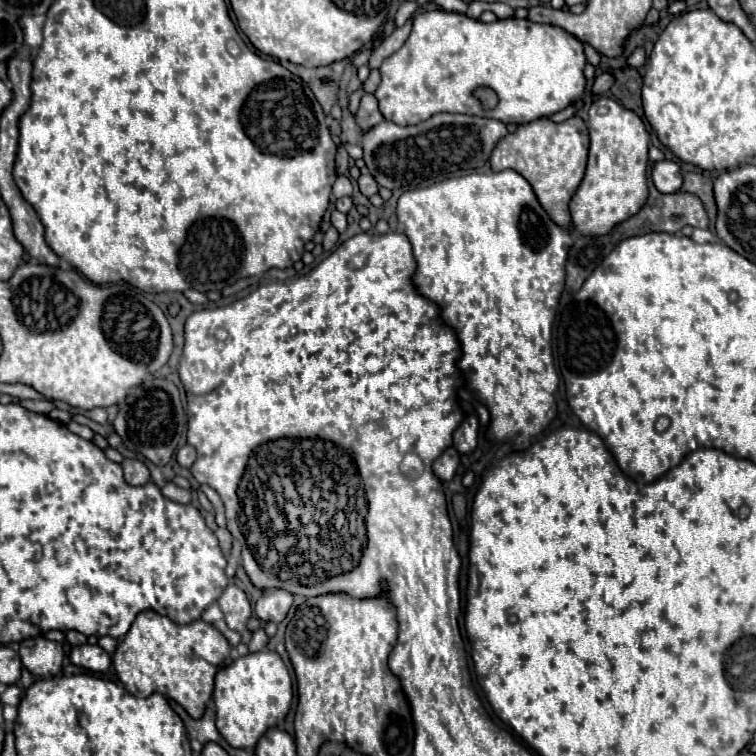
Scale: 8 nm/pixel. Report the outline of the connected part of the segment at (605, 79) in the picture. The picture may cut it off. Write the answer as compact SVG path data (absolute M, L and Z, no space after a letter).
M601 73L597 79L595 79L595 83L593 83L593 95L601 95L601 93L605 93L611 85L613 85L613 75L611 73Z

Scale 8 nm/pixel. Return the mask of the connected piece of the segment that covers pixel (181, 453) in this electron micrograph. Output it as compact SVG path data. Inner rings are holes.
M183 445L179 451L177 451L177 461L181 467L191 467L193 461L195 461L195 447L193 445Z

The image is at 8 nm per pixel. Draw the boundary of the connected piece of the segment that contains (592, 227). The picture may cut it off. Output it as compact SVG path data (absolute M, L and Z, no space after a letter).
M599 97L593 101L587 127L591 137L587 171L569 203L569 209L573 225L581 235L605 235L617 223L635 215L647 201L649 131L635 111L621 107L611 97Z

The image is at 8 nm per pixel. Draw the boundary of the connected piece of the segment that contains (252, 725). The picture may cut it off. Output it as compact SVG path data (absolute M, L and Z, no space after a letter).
M257 651L233 659L215 675L213 701L217 707L217 729L231 747L255 747L259 737L269 729L281 725L293 697L289 671L275 651Z

